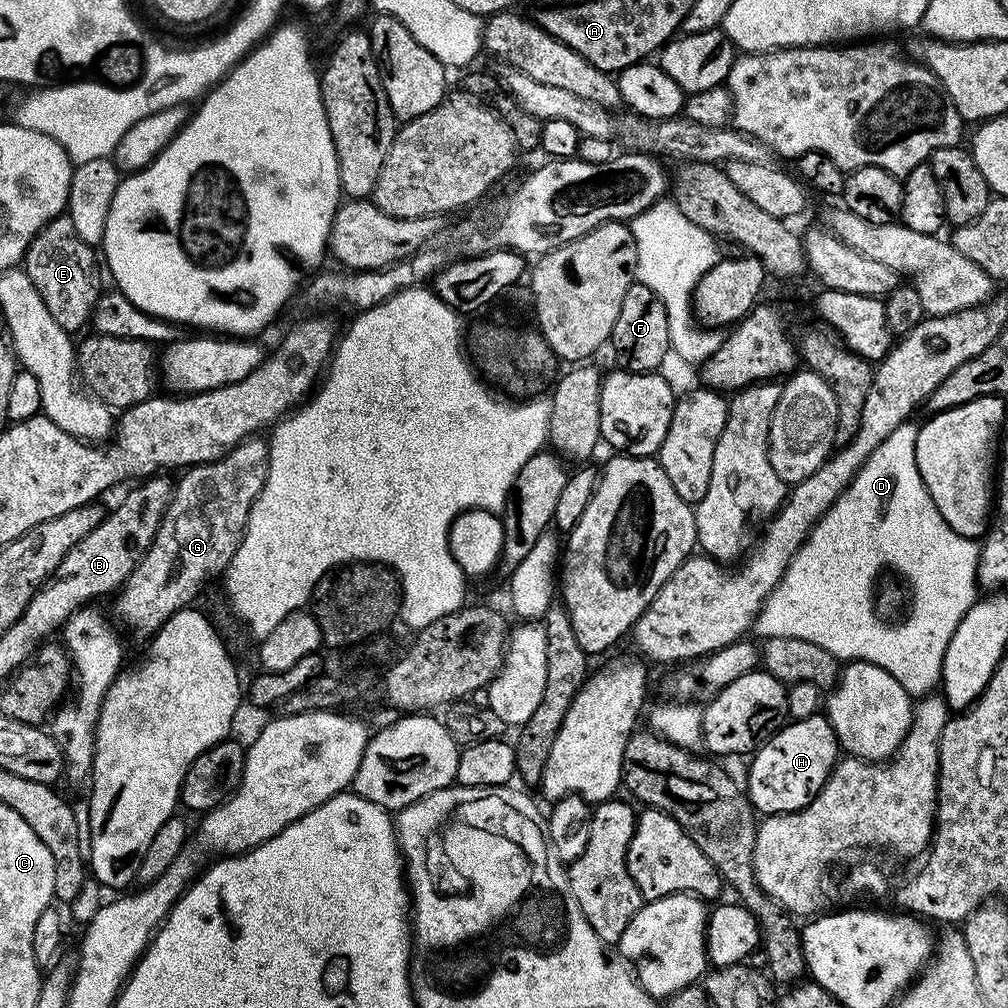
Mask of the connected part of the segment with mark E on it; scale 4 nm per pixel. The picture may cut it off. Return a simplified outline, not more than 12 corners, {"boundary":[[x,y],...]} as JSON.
{"boundary":[[67,214],[28,241],[22,271],[70,334],[102,295],[93,245]]}

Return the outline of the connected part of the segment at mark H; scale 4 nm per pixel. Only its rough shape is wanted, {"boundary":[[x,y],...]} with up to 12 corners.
{"boundary":[[827,715],[785,723],[751,753],[761,817],[802,810],[841,756]]}

